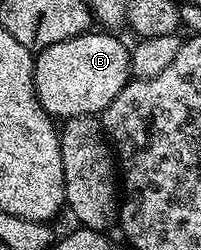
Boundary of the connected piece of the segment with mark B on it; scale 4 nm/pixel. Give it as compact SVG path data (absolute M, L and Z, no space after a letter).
M90 31L40 50L33 62L35 95L54 119L100 115L131 80L130 46L109 31Z

